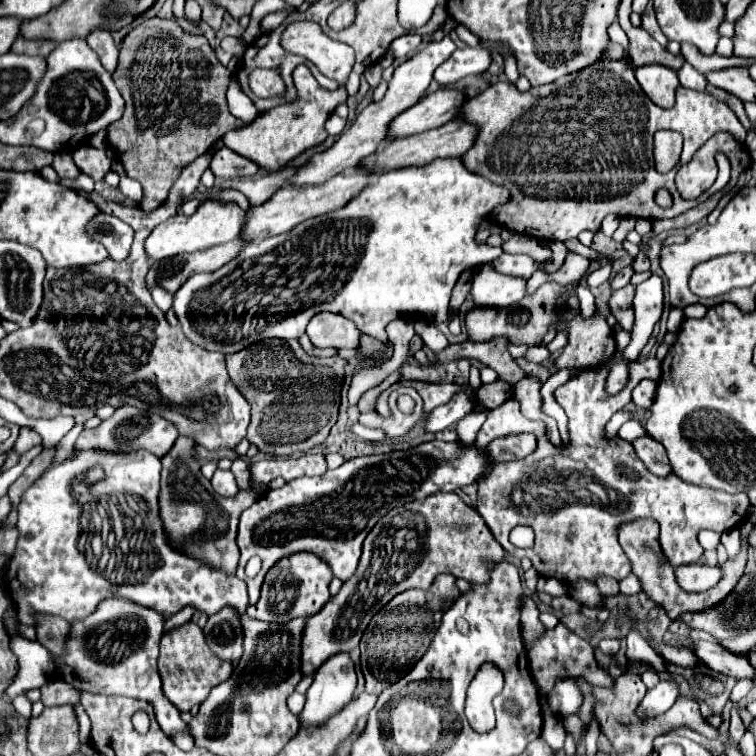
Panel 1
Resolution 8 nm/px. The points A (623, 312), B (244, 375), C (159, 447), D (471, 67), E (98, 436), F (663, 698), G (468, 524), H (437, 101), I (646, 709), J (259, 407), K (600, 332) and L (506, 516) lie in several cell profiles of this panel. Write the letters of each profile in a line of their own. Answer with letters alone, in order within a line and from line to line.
A
B J
C E
D
F I
G
H
K
L

